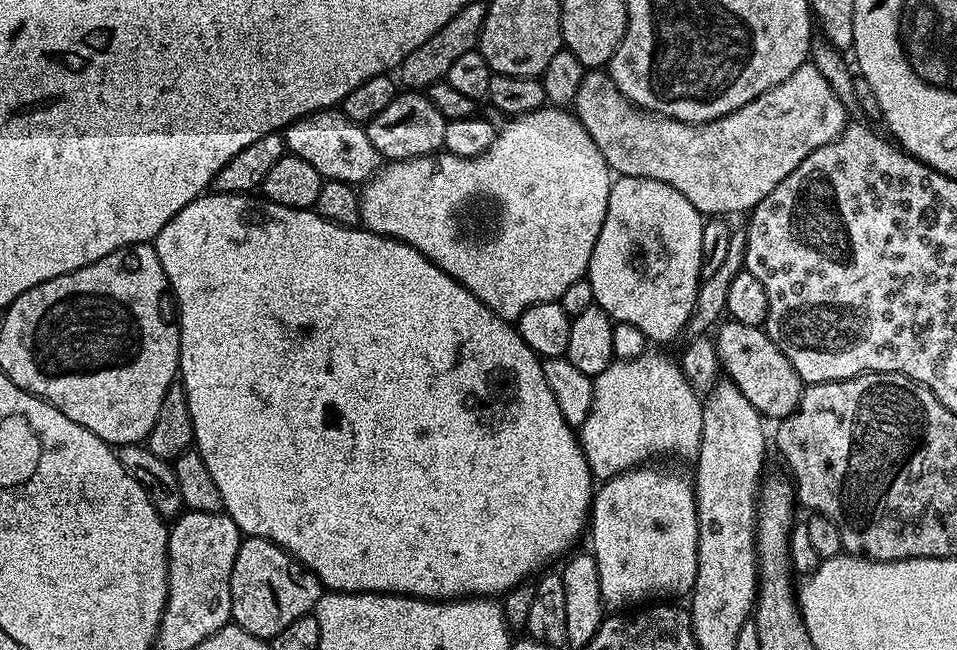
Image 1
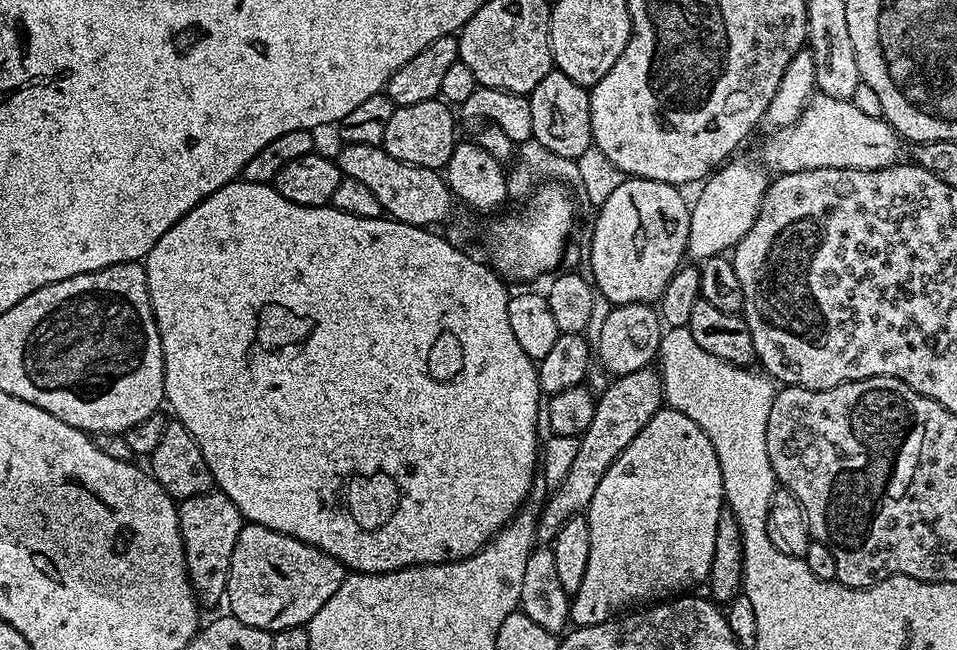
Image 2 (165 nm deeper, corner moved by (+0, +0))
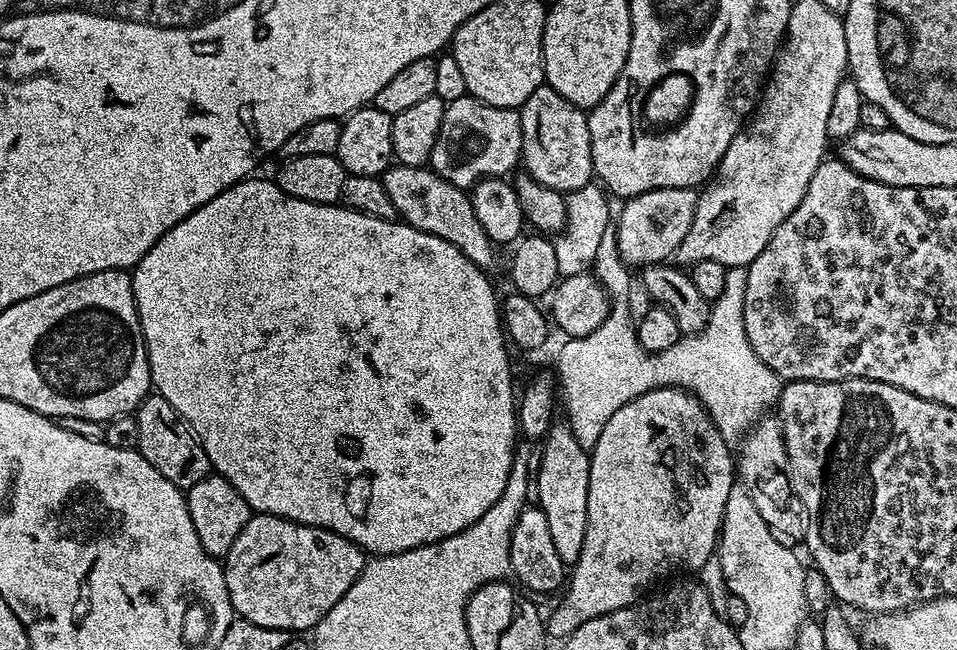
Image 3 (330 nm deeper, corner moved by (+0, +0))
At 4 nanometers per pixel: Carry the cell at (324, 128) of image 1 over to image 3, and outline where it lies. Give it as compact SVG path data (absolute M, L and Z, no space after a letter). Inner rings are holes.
M393 163L392 167L384 171L382 179L386 194L390 194L390 202L394 202L396 215L403 223L438 238L446 238L446 242L458 246L462 254L470 258L470 262L474 262L479 268L491 269L497 249L486 230L482 230L478 214L474 214L471 195L465 189L446 182L428 166L415 168Z

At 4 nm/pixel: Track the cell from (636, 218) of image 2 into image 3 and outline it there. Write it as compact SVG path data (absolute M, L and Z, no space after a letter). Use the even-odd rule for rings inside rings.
M659 188L625 199L620 220L615 221L618 250L625 264L647 266L667 261L694 222L697 195L696 188Z

